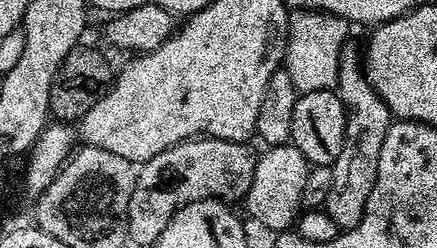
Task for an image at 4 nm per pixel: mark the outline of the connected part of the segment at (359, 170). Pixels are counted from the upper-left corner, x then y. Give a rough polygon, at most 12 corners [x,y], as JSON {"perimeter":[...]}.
{"perimeter":[[359,48],[339,53],[346,110],[324,210],[340,229],[364,217],[392,116]]}

